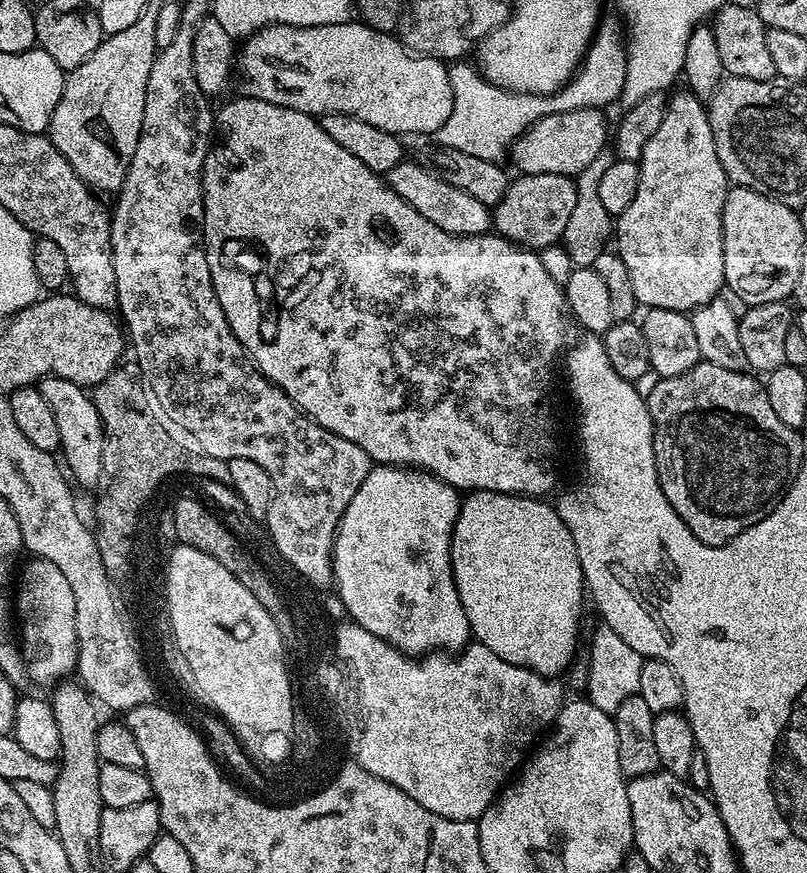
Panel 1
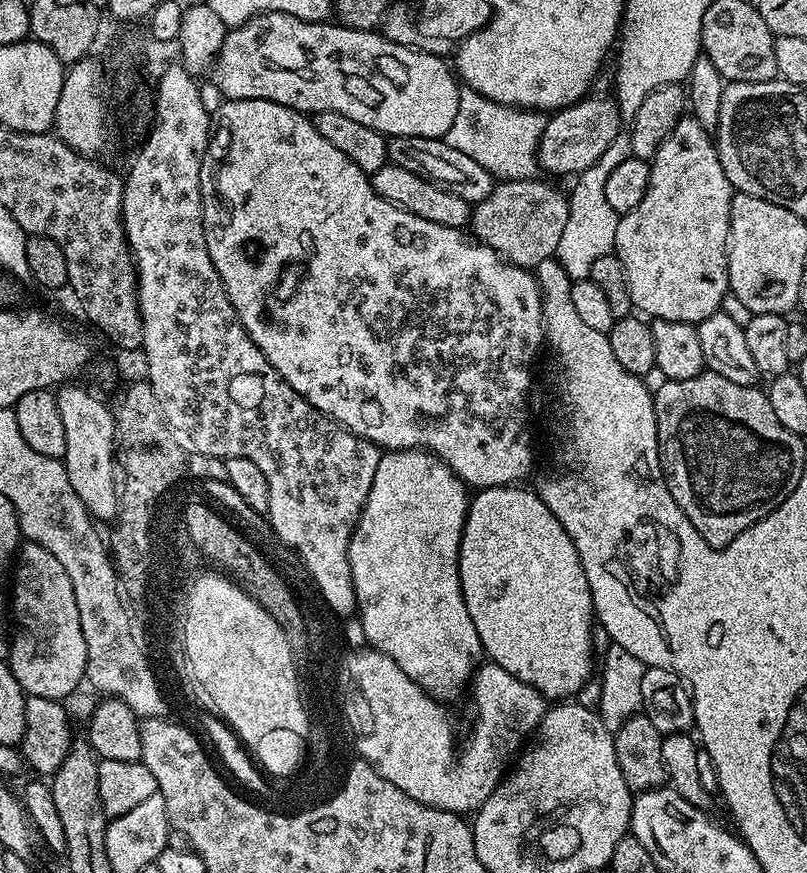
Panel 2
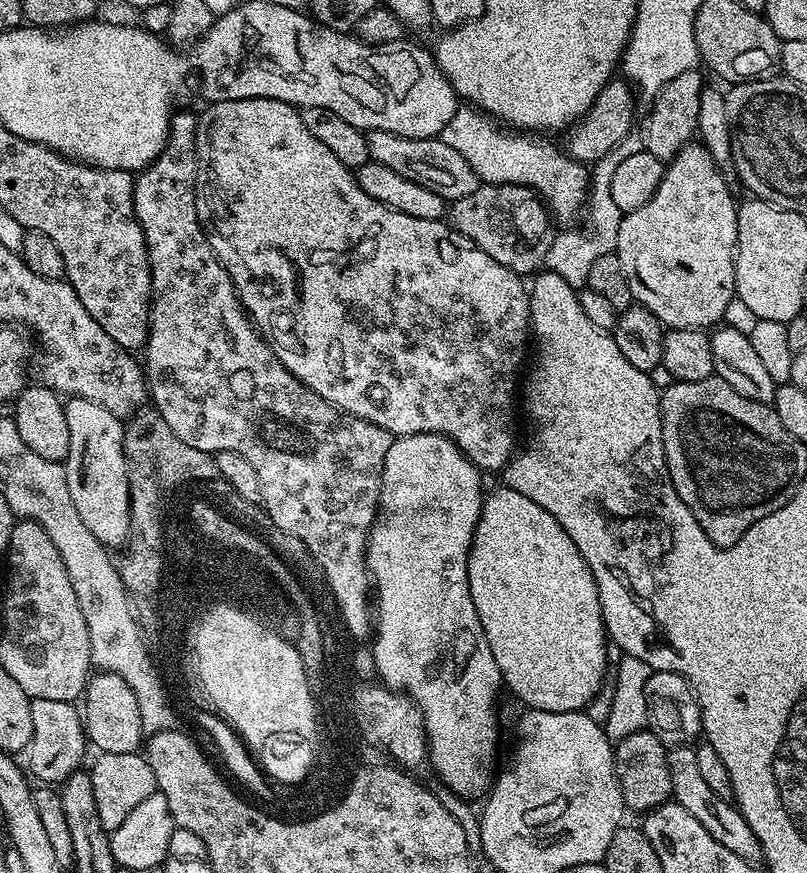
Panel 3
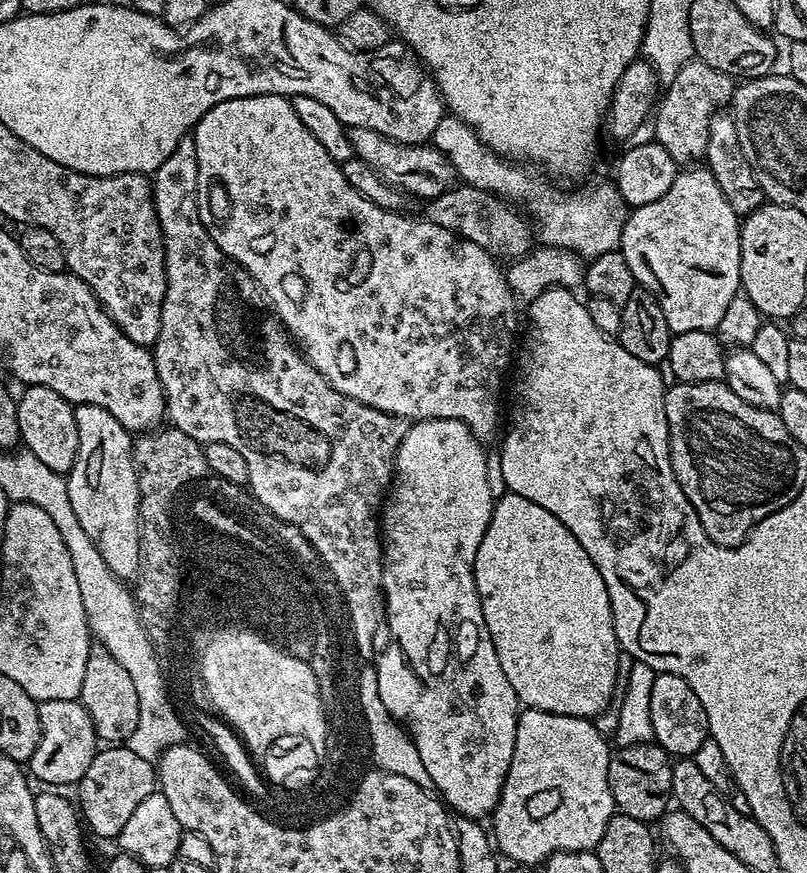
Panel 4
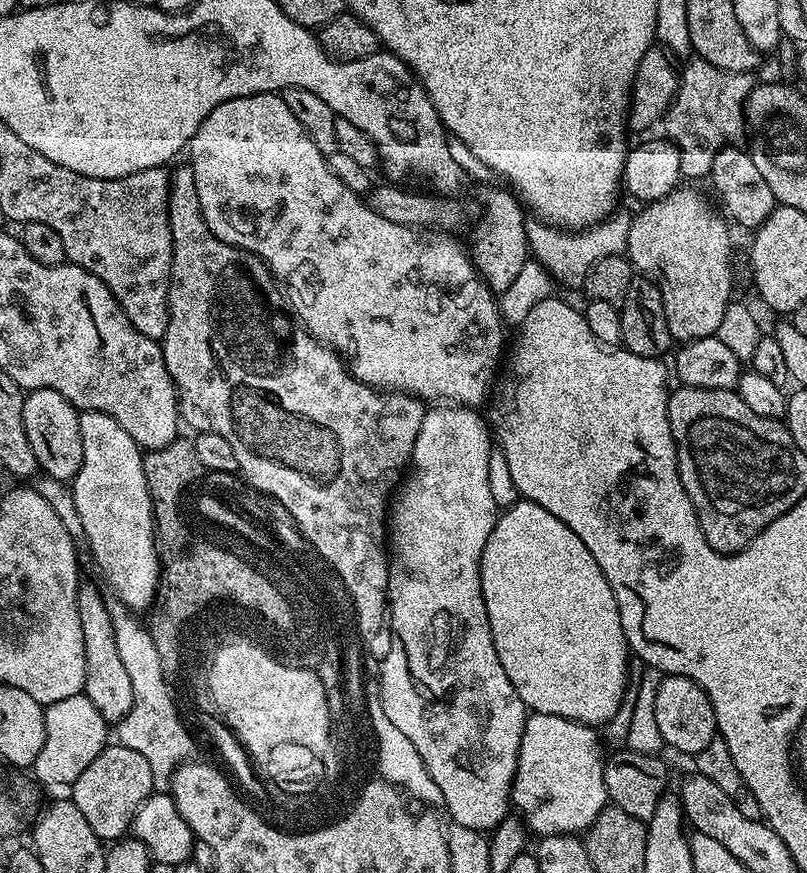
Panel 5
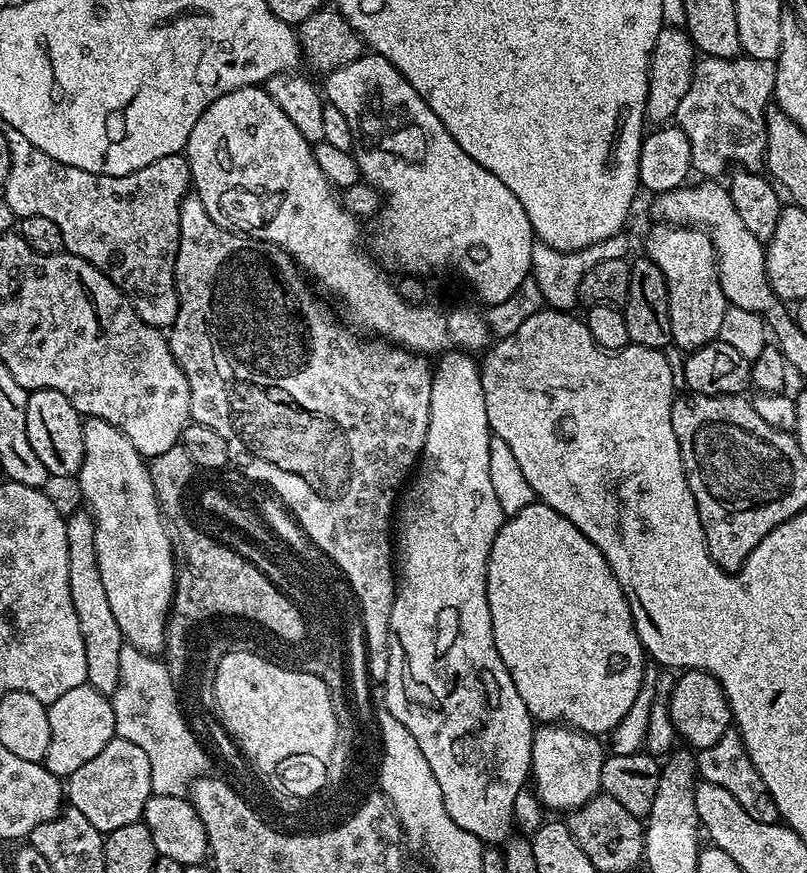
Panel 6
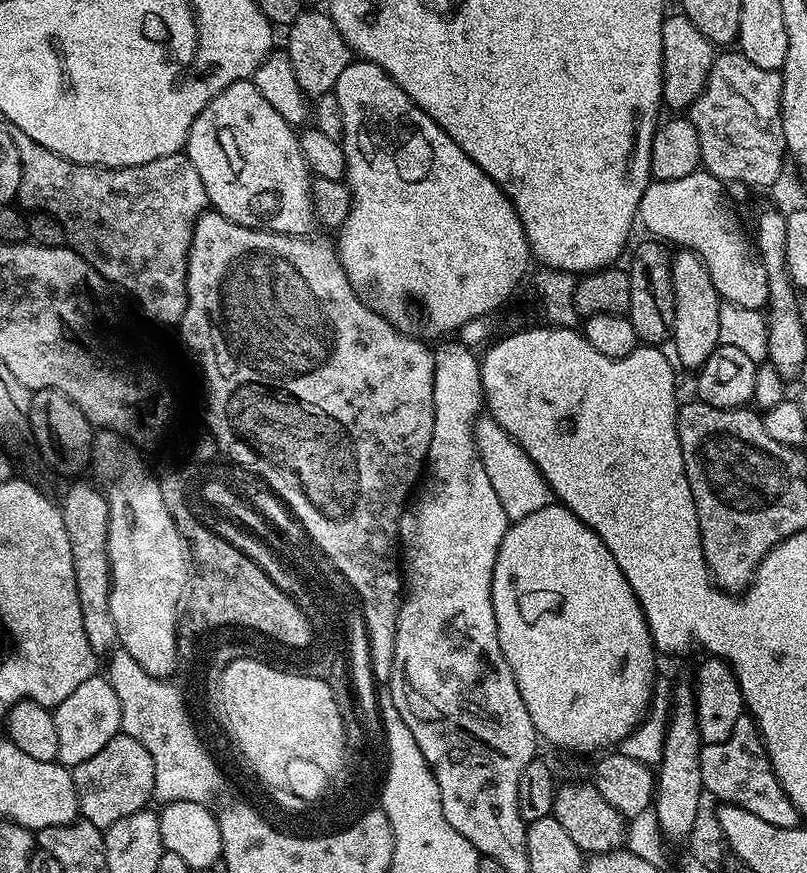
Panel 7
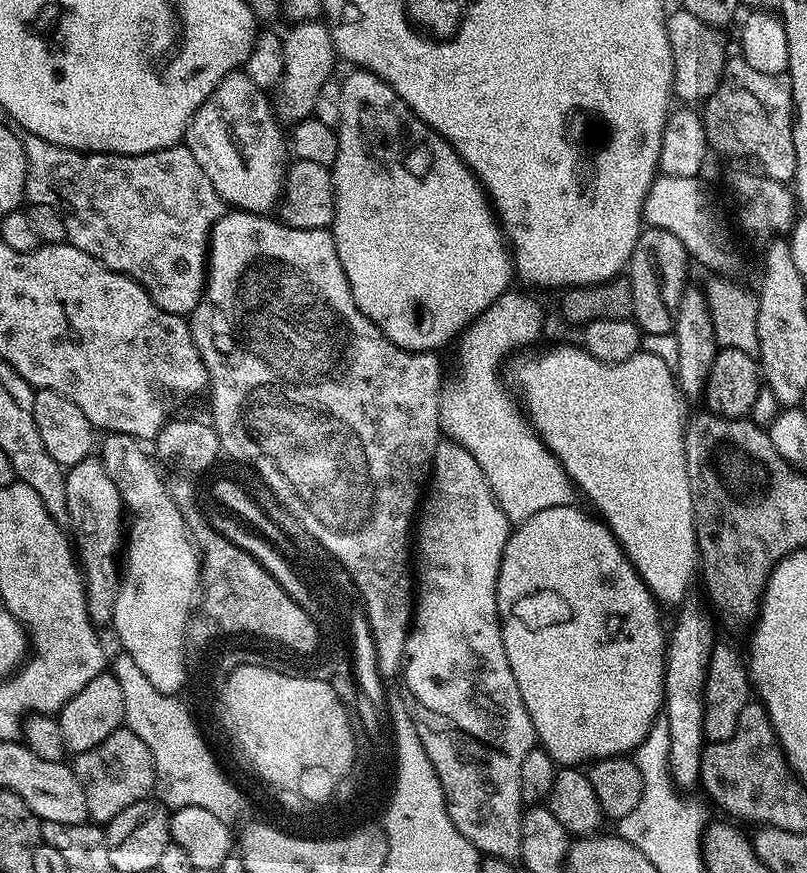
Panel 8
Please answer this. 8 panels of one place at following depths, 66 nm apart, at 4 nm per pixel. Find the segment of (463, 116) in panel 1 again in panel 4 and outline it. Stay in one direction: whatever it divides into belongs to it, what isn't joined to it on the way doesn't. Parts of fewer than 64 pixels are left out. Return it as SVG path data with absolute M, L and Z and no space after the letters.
M451 114L444 115L438 126L434 126L430 143L454 166L457 177L467 187L501 196L525 213L534 229L535 239L541 245L565 248L588 262L619 249L630 209L615 183L596 184L581 196L563 196L551 184L551 179L535 176L531 167L491 152L474 129Z

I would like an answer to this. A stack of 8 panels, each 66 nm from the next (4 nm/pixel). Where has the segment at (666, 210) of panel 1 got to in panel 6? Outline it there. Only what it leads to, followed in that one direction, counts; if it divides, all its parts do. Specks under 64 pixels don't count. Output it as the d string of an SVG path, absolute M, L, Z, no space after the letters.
M657 223L648 232L644 248L647 259L652 260L662 270L668 287L668 329L672 332L672 344L681 350L695 350L717 339L722 330L722 318L730 306L719 285L719 272L716 269L716 251L711 238L698 227L673 227Z

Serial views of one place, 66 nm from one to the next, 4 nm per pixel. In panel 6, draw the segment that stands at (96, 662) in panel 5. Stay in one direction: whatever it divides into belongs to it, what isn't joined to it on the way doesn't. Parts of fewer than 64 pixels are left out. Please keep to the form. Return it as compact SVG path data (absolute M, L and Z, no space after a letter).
M81 510L72 517L67 517L66 542L70 554L70 598L74 601L74 614L78 614L78 630L82 630L86 646L86 683L94 690L112 694L120 684L118 654L126 647L126 641L122 630L118 630L114 610L110 610L106 586L102 586L96 553L96 523L92 520L91 512Z

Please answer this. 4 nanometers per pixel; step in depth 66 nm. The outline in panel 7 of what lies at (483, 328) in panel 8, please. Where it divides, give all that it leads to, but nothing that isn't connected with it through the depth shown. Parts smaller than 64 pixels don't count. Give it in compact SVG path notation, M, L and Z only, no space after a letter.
M484 419L476 421L476 448L480 451L482 466L486 466L490 486L494 486L494 494L498 494L498 502L502 502L502 510L506 510L509 521L526 518L526 514L534 514L534 510L542 510L553 503L552 487L526 450L495 419Z

